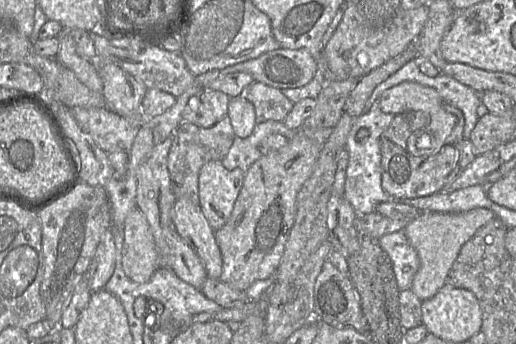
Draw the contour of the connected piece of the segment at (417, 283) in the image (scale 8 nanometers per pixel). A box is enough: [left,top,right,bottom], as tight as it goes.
[403,208,496,300]

